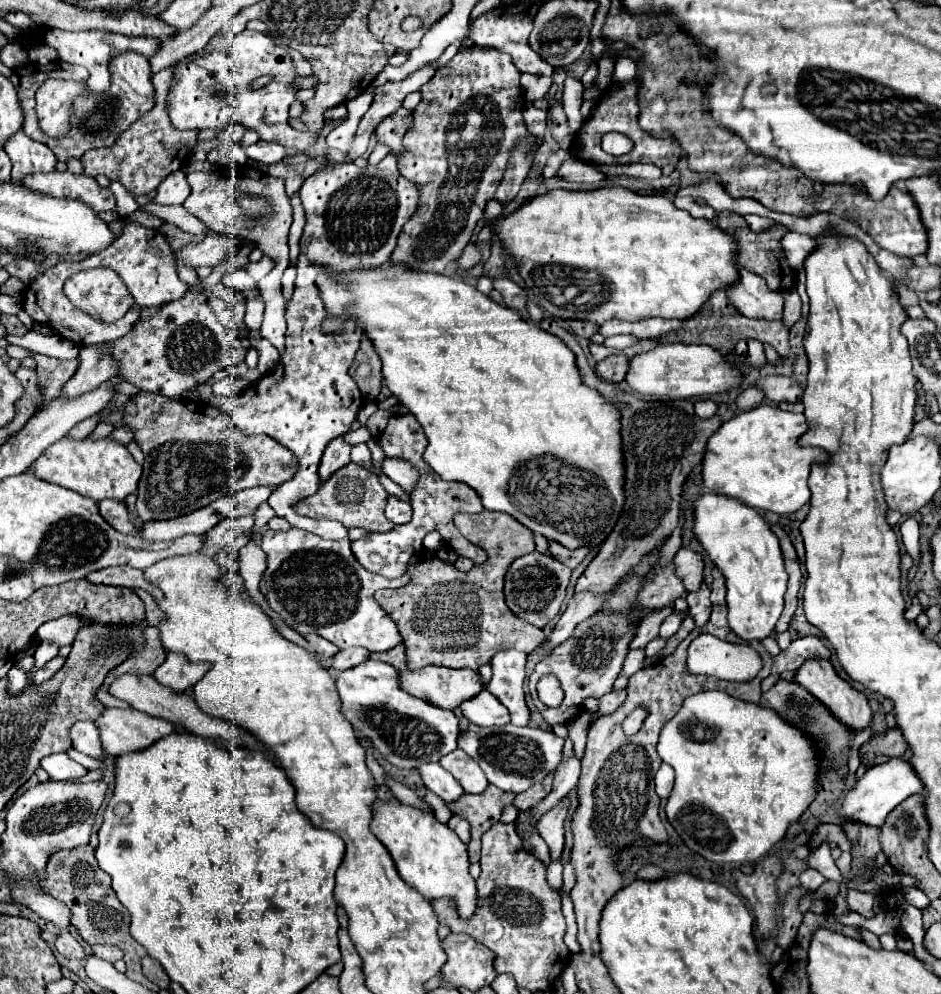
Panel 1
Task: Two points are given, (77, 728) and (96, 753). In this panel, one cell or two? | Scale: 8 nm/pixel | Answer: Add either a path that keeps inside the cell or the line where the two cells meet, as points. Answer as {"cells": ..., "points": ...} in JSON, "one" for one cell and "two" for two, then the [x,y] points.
{"cells":"one","points":[[90,733]]}

